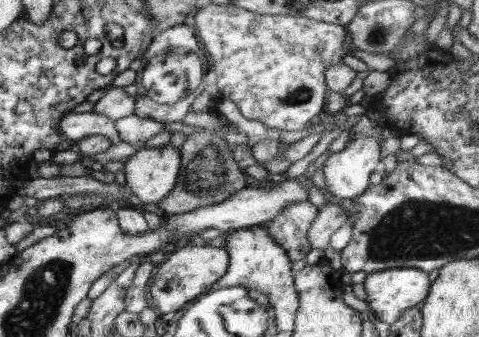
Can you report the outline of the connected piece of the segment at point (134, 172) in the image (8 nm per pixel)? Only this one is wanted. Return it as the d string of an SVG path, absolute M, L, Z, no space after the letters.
M171 143L140 148L124 161L123 168L130 192L144 204L166 198L175 187L180 171L180 151Z

